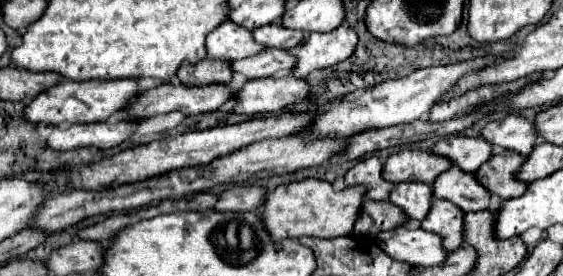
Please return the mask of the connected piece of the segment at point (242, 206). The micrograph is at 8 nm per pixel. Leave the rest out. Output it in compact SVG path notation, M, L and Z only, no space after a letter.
M232 186L218 194L214 210L218 212L256 212L262 206L266 190L260 186Z

